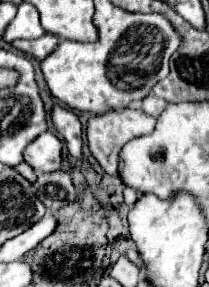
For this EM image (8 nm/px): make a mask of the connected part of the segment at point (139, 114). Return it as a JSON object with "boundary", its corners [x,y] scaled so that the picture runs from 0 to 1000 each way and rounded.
{"boundary":[[[574,380],[517,387],[498,401],[450,401],[421,422],[421,512],[459,547],[478,582],[565,610],[565,540],[574,512],[593,512],[622,484],[727,463],[746,443],[746,408],[699,401],[670,380]]]}

